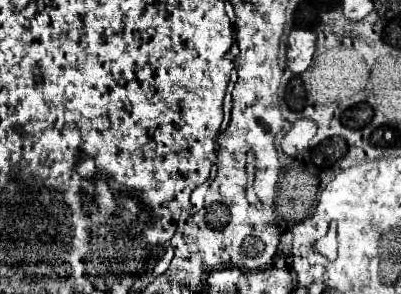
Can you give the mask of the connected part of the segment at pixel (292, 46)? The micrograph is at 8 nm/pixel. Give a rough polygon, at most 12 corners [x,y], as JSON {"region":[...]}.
{"region":[[292,29],[288,69],[306,71],[316,49],[316,33]]}

